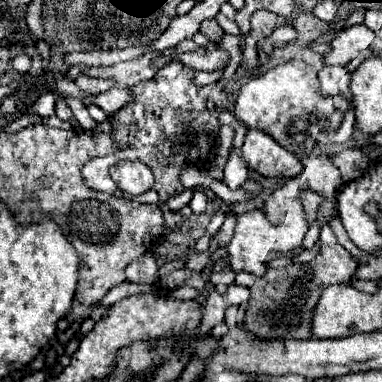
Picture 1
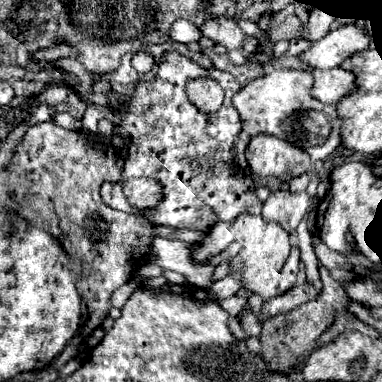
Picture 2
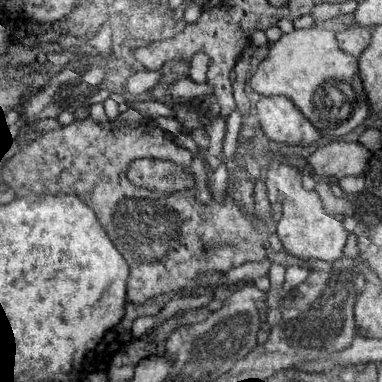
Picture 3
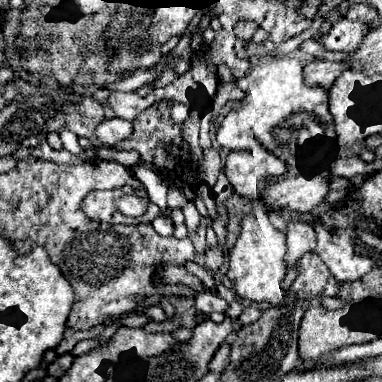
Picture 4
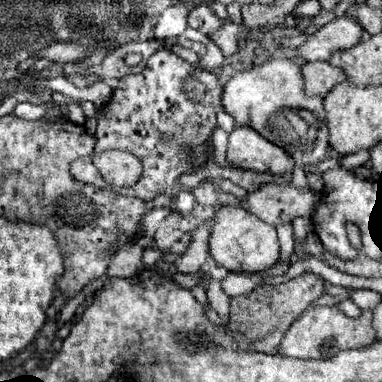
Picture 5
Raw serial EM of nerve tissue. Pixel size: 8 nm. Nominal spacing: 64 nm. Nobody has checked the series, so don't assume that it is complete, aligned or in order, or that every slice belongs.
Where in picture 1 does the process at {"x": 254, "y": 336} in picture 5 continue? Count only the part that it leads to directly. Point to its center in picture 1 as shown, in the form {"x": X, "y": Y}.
{"x": 282, "y": 303}

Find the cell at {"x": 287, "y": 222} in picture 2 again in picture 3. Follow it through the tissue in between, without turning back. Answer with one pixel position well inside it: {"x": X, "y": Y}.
{"x": 336, "y": 160}

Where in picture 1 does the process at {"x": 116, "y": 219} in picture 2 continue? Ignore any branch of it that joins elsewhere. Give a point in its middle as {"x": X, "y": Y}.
{"x": 37, "y": 173}

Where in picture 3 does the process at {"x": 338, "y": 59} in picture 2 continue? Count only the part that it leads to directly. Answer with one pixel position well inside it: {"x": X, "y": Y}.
{"x": 381, "y": 8}

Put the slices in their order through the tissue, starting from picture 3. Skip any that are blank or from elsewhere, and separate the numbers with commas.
3, 4, 1, 5, 2

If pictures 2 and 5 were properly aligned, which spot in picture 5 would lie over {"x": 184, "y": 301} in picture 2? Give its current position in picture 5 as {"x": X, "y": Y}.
{"x": 154, "y": 281}

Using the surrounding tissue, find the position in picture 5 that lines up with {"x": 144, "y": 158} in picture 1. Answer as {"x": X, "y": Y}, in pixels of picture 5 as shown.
{"x": 133, "y": 150}

